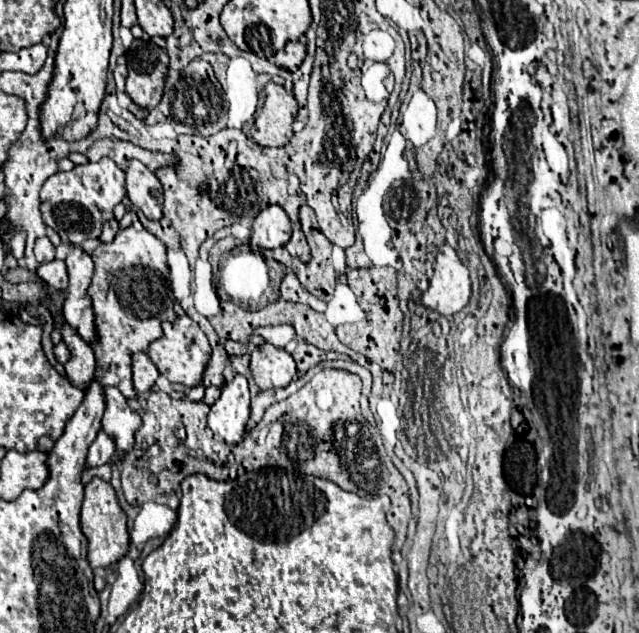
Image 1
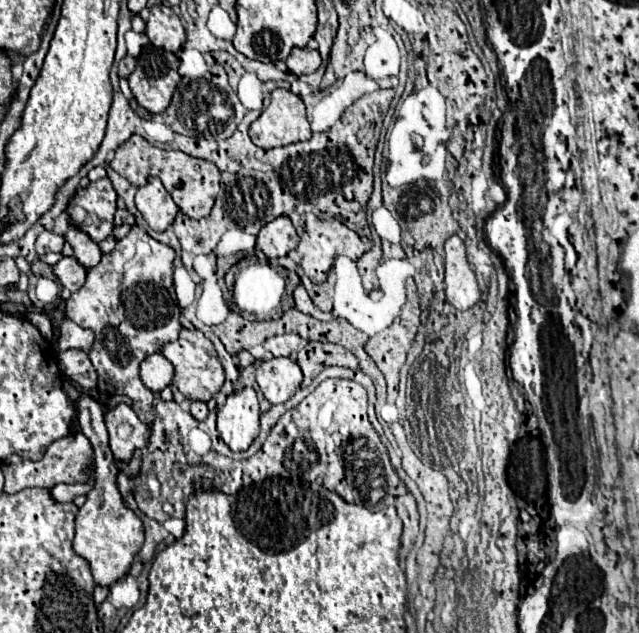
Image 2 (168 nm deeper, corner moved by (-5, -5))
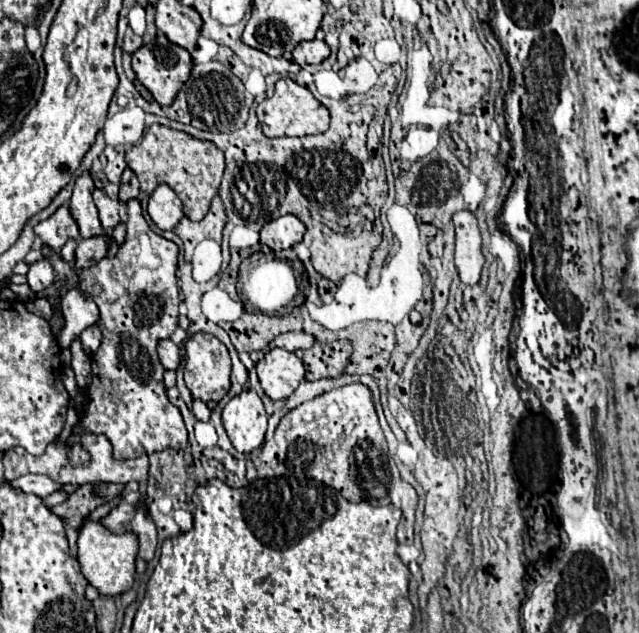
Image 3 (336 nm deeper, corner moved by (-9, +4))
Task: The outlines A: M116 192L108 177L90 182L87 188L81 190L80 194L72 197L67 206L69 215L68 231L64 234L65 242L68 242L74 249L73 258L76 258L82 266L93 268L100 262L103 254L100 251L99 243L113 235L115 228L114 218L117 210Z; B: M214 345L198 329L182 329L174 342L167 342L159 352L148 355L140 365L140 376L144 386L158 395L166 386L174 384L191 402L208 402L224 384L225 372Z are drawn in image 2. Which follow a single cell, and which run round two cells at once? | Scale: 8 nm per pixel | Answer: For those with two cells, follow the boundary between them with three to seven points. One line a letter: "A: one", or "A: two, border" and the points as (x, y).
A: two, border (69, 225), (73, 223), (79, 226), (98, 243)
B: two, border (161, 351), (174, 368), (173, 383)

